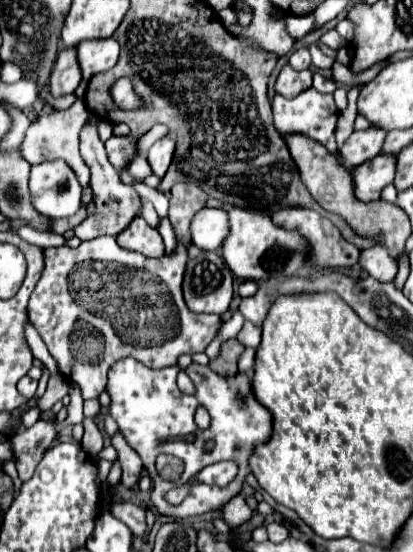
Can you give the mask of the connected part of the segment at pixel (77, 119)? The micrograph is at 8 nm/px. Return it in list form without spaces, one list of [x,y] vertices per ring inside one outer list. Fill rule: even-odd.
[[[78,99],[70,109],[66,111],[50,111],[50,113],[42,113],[28,129],[24,143],[22,143],[22,153],[24,159],[30,165],[42,163],[42,161],[52,161],[52,159],[64,159],[68,161],[68,165],[72,165],[72,169],[76,171],[76,175],[80,177],[82,187],[88,185],[90,181],[90,173],[88,173],[88,165],[82,161],[80,153],[78,153],[78,143],[80,143],[80,129],[84,125],[84,121],[88,119],[88,109],[84,107],[84,99]]]

